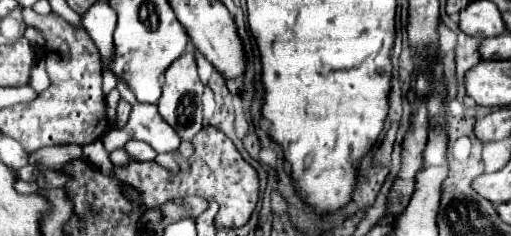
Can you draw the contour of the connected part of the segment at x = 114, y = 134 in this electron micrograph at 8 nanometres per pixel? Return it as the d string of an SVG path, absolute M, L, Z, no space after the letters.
M132 103L132 113L128 123L122 129L110 131L102 143L106 151L114 151L120 145L124 145L128 139L138 139L148 143L156 153L168 153L174 151L180 145L178 133L174 127L170 127L162 115L158 115L156 105L146 105L146 103Z

